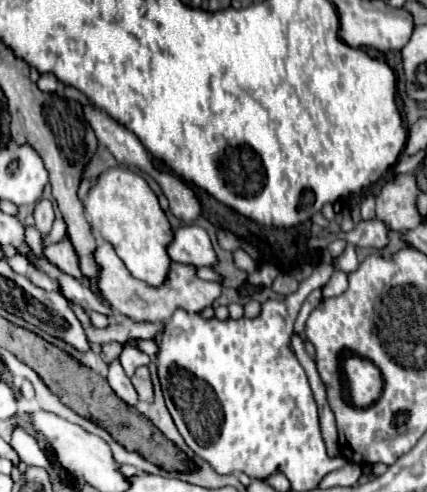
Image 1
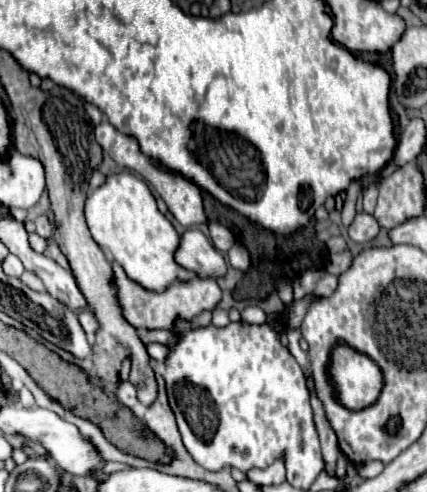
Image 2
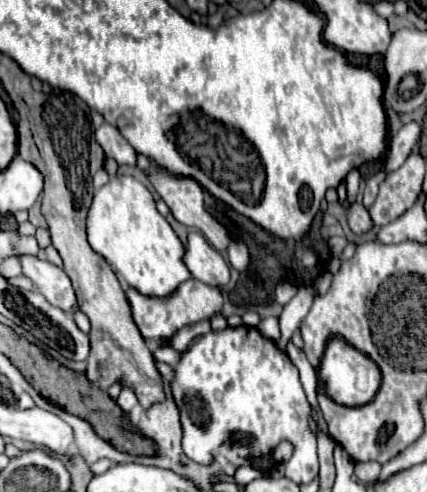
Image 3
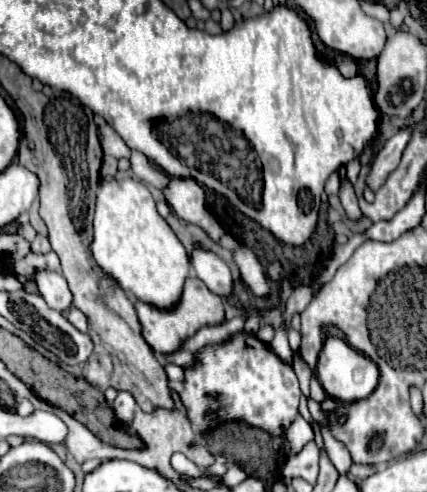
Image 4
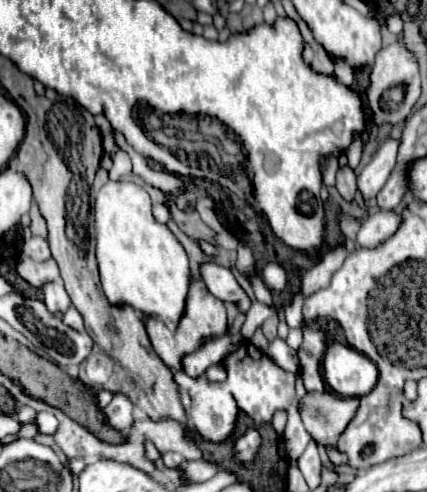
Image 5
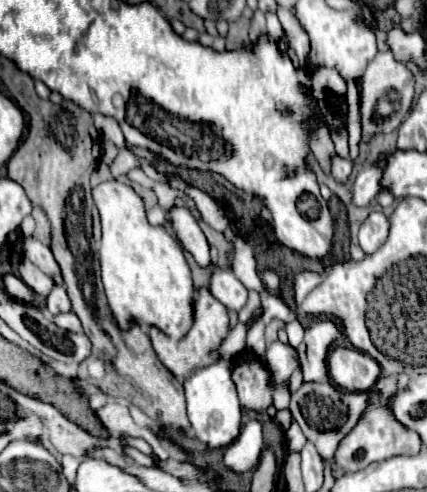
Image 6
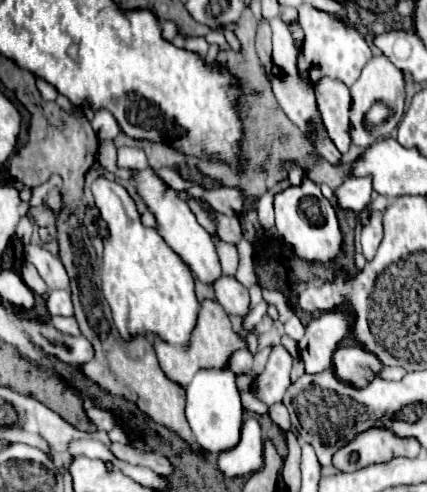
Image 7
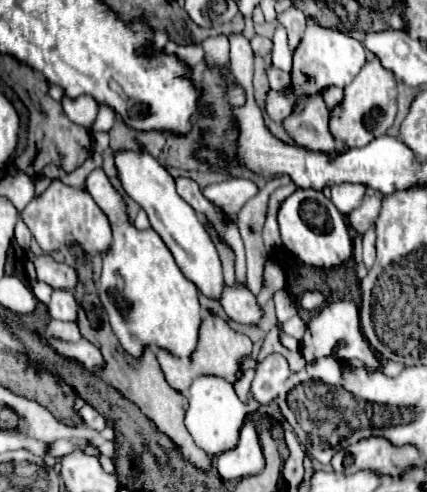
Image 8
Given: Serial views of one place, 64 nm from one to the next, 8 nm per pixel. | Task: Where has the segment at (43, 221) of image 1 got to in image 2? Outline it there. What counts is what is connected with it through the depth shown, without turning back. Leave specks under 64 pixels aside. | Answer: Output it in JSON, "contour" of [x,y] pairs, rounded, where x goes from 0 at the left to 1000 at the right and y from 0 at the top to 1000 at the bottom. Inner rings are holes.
{"contour":[[[89,439],[84,443],[84,476],[94,476],[98,484],[117,484],[122,476],[122,451],[112,447],[112,439]]]}

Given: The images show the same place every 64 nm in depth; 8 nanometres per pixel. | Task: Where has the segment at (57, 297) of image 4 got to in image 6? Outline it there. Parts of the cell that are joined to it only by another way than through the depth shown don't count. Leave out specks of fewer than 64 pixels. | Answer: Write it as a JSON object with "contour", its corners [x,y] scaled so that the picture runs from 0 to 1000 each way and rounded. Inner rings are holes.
{"contour":[[[126,577],[126,585],[108,602],[108,614],[112,614],[112,630],[122,638],[141,638],[141,634],[159,634],[164,630],[164,610],[159,610],[155,589],[150,589],[145,577]]]}

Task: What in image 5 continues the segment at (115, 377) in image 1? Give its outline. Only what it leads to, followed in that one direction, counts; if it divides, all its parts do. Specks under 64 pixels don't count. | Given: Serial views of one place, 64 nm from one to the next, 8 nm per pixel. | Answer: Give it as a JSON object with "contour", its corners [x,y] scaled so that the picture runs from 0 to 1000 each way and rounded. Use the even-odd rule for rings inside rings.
{"contour":[[[267,801],[262,817],[244,829],[244,841],[248,841],[248,854],[262,870],[290,878],[309,866],[309,829],[314,821],[300,813],[300,805],[290,801]]]}

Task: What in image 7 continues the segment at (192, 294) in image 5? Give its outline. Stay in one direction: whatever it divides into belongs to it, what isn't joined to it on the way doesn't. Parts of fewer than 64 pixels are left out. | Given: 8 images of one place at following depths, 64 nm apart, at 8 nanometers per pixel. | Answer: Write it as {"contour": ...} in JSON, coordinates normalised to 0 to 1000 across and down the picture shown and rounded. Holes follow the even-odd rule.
{"contour":[[[482,606],[468,622],[464,654],[459,654],[459,667],[450,671],[450,691],[440,695],[440,707],[412,707],[412,703],[384,699],[384,691],[375,691],[375,683],[361,683],[356,699],[361,699],[361,711],[370,720],[375,748],[384,752],[384,760],[398,772],[417,776],[422,785],[436,785],[450,772],[450,764],[473,748],[525,748],[534,740],[539,720],[548,711],[576,703],[571,687],[562,687],[543,671],[534,638],[525,634],[525,626],[515,626],[515,618],[506,610],[492,610],[492,606]]]}

